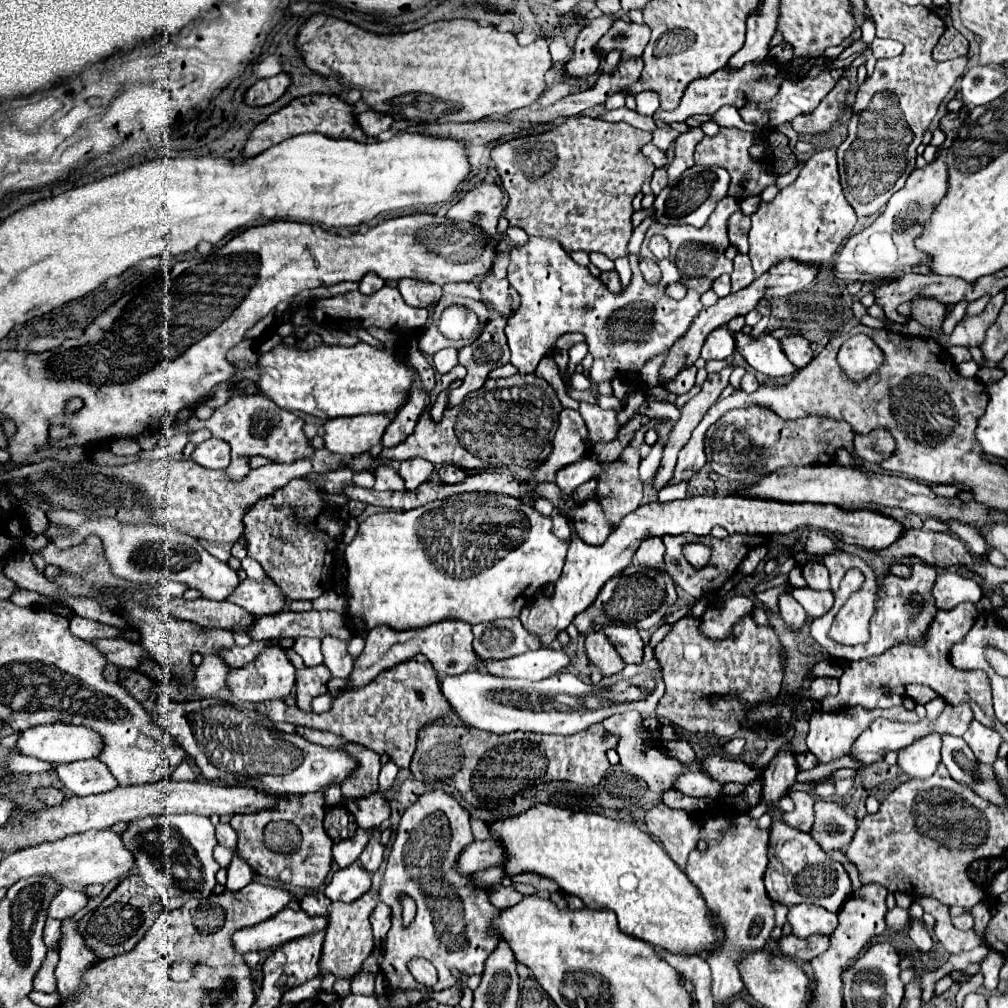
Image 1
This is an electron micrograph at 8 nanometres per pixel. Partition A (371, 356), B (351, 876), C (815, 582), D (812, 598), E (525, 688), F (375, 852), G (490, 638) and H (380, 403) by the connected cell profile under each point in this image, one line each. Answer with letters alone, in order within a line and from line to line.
A H
B
C
D
E
F
G

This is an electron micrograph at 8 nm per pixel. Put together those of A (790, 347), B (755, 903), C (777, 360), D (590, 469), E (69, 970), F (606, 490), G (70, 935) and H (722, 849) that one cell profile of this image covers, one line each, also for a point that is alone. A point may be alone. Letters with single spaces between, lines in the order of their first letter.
A
B H
C
D
E G
F

